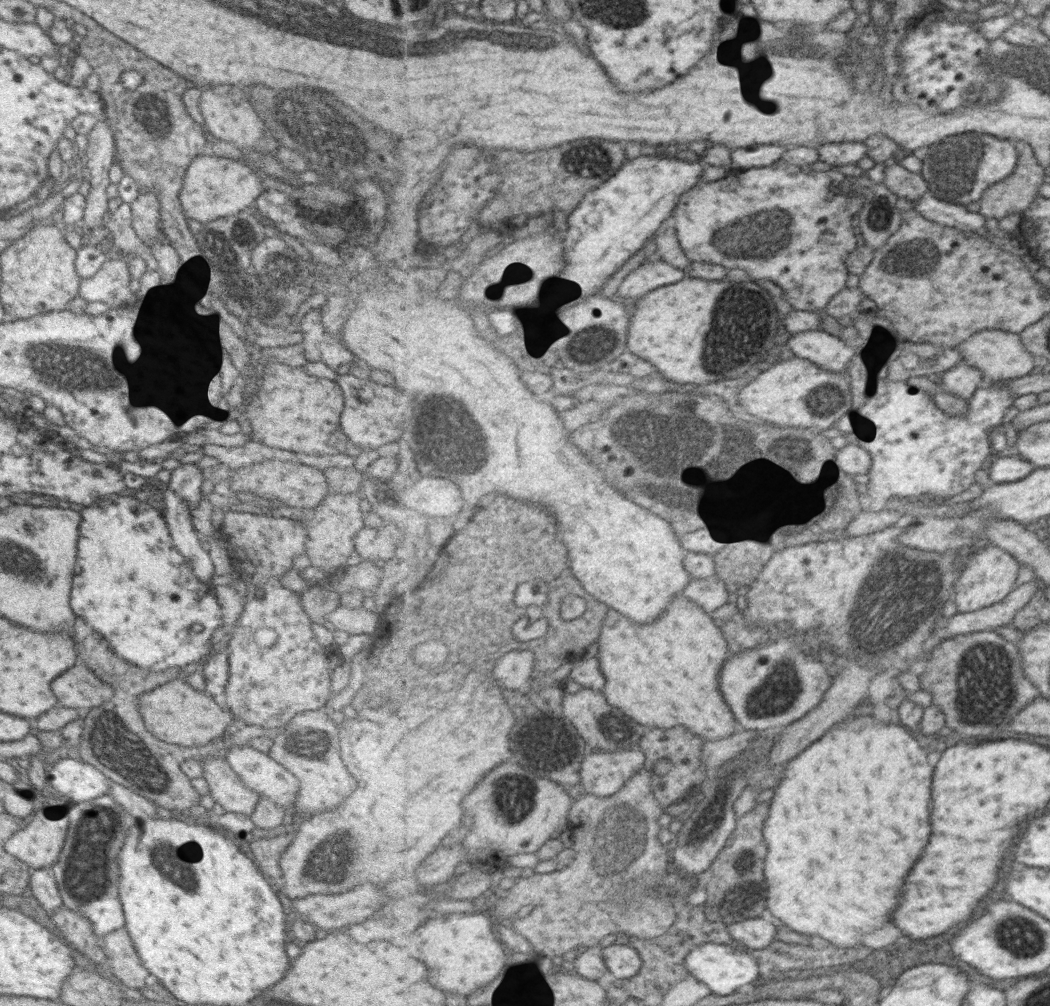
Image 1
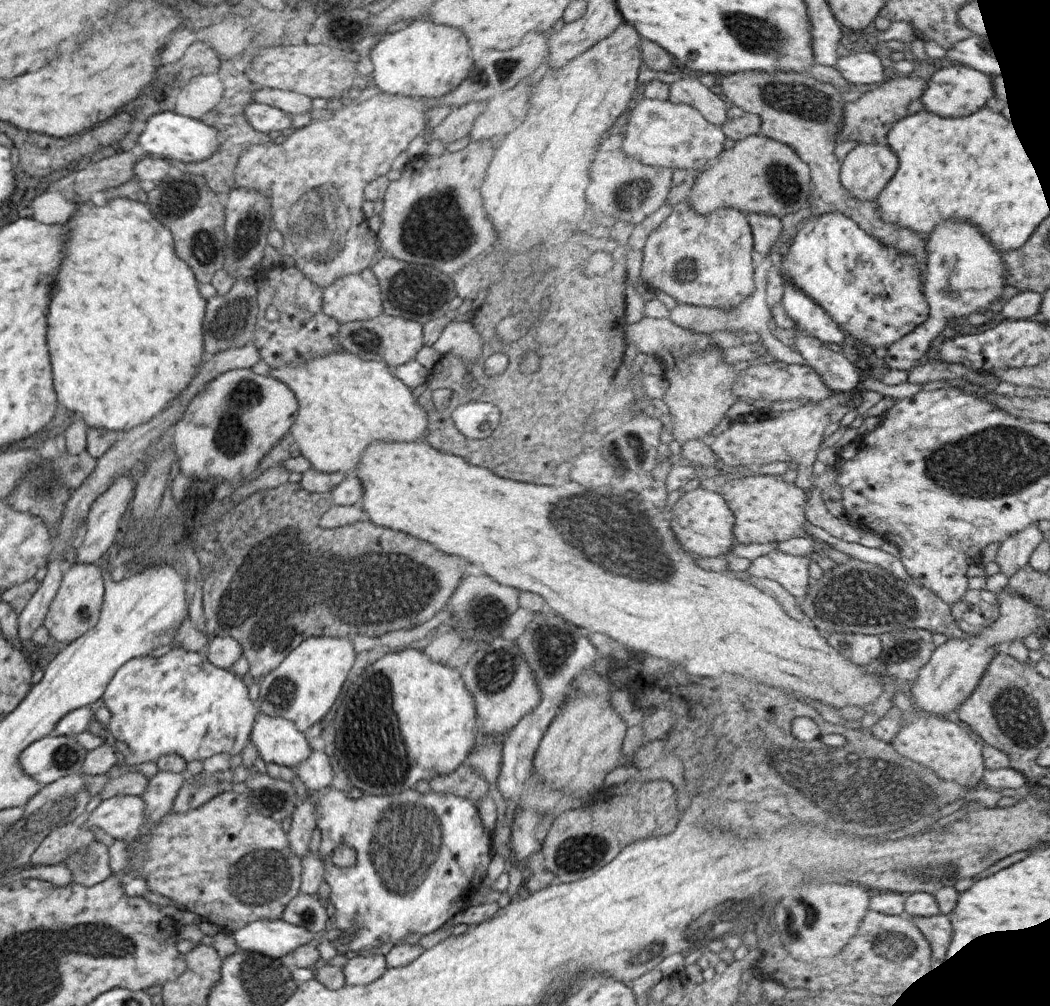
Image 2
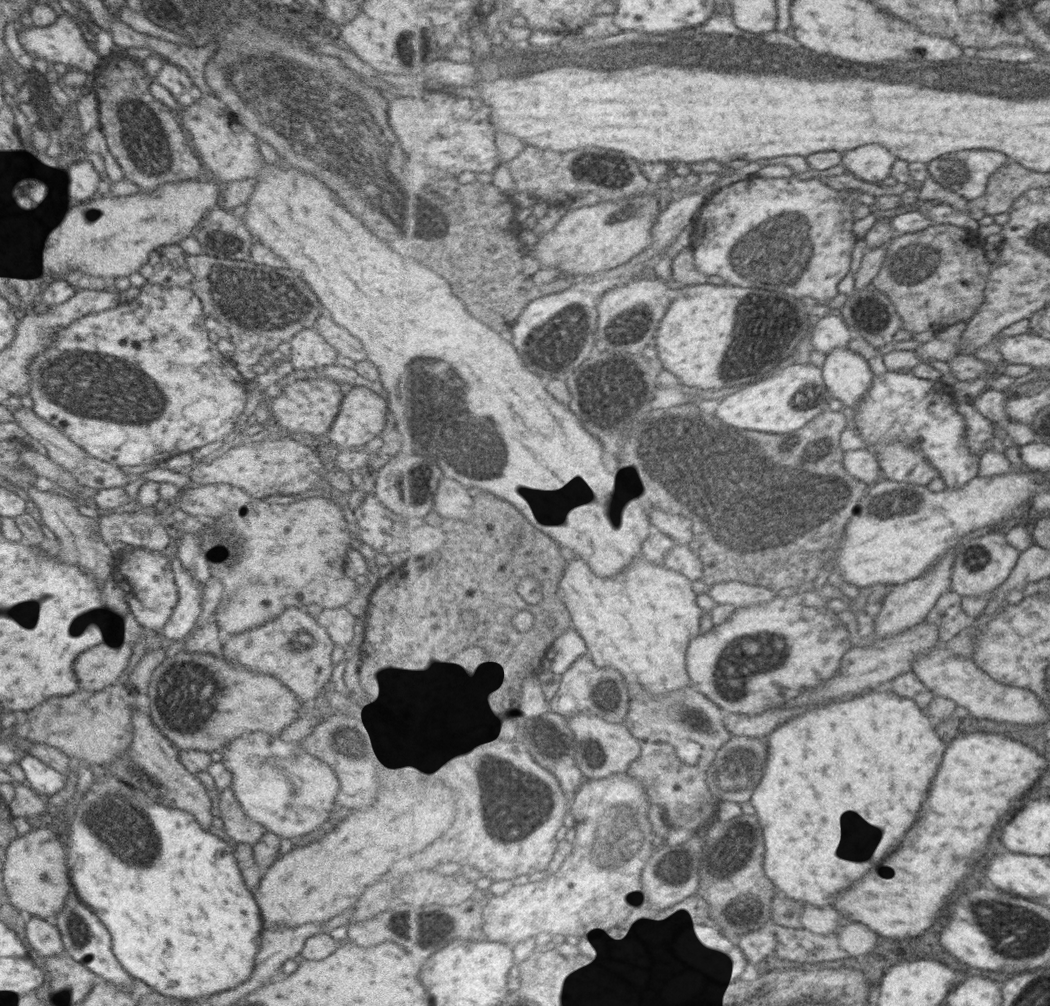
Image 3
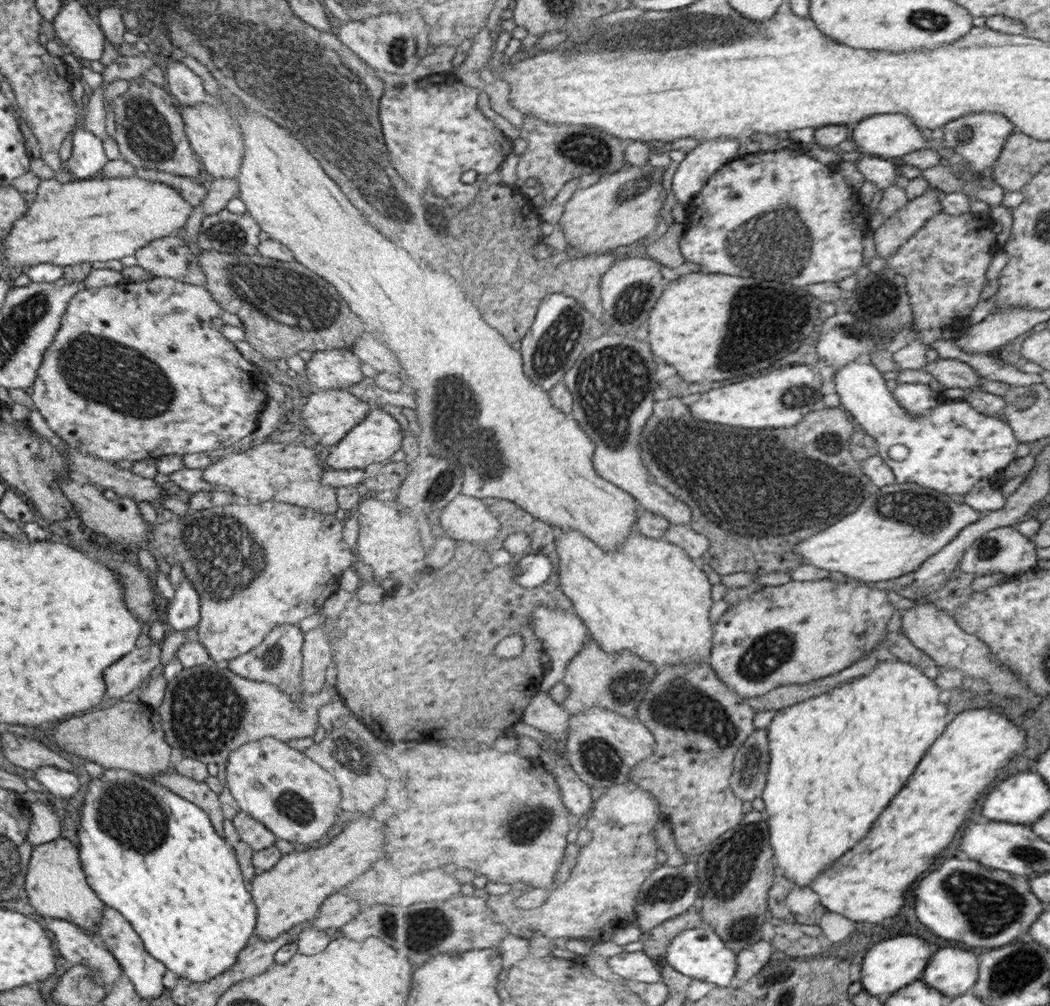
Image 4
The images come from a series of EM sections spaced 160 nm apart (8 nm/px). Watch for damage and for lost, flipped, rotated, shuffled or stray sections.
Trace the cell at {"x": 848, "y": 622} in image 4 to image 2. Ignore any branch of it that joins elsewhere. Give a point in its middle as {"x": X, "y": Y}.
{"x": 226, "y": 428}

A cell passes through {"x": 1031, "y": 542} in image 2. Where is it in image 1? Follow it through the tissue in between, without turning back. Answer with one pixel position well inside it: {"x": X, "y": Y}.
{"x": 110, "y": 285}

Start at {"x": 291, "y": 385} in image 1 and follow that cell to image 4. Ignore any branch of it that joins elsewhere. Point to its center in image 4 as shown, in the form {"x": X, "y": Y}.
{"x": 329, "y": 415}

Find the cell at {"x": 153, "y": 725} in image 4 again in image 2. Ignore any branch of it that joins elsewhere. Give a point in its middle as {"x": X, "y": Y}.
{"x": 869, "y": 118}

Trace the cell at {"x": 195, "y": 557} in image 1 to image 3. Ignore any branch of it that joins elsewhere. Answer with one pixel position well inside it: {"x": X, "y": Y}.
{"x": 181, "y": 624}

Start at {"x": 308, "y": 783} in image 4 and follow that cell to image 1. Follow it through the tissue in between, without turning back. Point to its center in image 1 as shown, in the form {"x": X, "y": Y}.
{"x": 261, "y": 773}

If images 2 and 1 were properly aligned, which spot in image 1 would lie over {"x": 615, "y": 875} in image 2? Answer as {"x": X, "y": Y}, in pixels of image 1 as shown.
{"x": 568, "y": 128}

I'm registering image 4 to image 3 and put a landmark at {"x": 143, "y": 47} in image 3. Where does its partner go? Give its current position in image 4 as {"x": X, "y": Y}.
{"x": 148, "y": 35}

